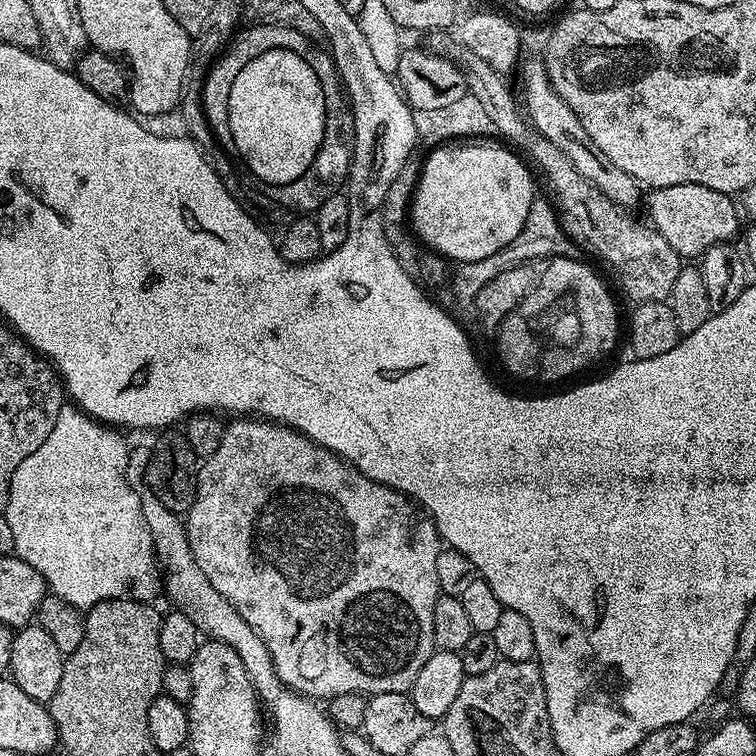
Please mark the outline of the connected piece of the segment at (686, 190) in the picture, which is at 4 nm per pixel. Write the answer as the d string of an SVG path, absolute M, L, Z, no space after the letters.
M683 184L682 186L666 186L665 188L653 188L647 193L646 204L648 200L648 216L651 227L656 229L658 234L662 234L662 238L666 238L666 242L670 242L670 246L674 246L674 250L682 258L699 258L710 246L715 244L726 244L735 241L741 231L740 220L736 217L736 208L738 212L738 204L736 204L731 195L718 190L710 190L710 186L698 186L697 184Z

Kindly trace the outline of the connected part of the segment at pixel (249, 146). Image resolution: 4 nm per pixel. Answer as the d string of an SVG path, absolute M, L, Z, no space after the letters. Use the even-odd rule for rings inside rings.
M270 50L266 54L258 54L258 58L254 58L254 62L247 64L241 72L238 73L238 79L234 81L234 86L230 90L230 110L228 111L230 118L230 134L232 135L231 147L236 148L238 155L244 159L244 164L267 186L275 186L278 184L292 183L298 178L302 178L310 164L316 159L320 145L322 145L324 119L327 117L326 97L322 86L318 82L318 74L314 74L314 70L304 61L303 56L299 56L296 52L290 50Z

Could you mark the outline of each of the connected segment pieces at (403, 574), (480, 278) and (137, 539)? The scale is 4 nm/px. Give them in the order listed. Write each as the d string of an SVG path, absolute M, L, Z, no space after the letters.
M236 418L233 421L233 424L229 423L225 427L222 443L218 445L218 450L214 450L214 454L203 457L196 474L196 497L186 513L188 545L194 554L194 562L198 566L198 570L202 570L202 574L206 574L206 578L210 578L210 586L214 586L214 590L218 590L218 594L222 594L222 598L226 598L226 602L230 602L230 606L234 606L234 610L238 610L238 614L242 614L242 618L246 618L246 622L250 622L250 626L254 626L258 638L262 638L262 642L266 642L266 650L270 650L270 658L274 662L274 668L278 670L278 676L282 678L282 682L287 688L294 688L296 691L304 693L305 696L313 698L321 698L320 696L331 698L338 694L354 694L355 692L361 693L365 697L386 694L387 692L411 693L414 678L418 678L418 670L422 670L422 666L426 666L426 658L430 658L436 648L434 642L434 602L438 602L438 598L442 595L438 586L438 554L442 547L442 541L432 517L421 511L404 493L366 478L366 474L359 472L347 460L335 456L330 450L323 448L321 444L315 444L313 440L306 438L295 428L287 428L285 424L277 424L263 418Z
M537 195L530 206L530 214L526 214L527 224L518 230L518 238L510 242L510 246L502 246L498 254L490 254L490 258L478 258L478 262L457 263L450 276L450 288L456 291L460 300L475 301L478 290L490 282L490 278L498 278L502 270L510 270L519 264L525 264L531 260L553 260L556 256L570 258L571 260L584 260L586 253L582 246L578 246L562 230L560 214L556 211L556 205L547 195Z
M66 402L62 410L59 411L58 419L54 422L54 427L50 430L46 441L42 442L42 445L18 466L18 470L14 470L12 481L8 484L8 505L2 510L6 522L10 522L12 548L15 555L30 566L34 566L34 570L38 570L42 574L47 591L51 595L62 598L81 610L90 609L103 600L125 599L129 593L133 600L152 602L155 601L156 591L159 593L162 588L162 572L158 567L156 552L152 548L152 535L142 515L141 493L136 492L128 480L128 448L121 436L123 435L117 429L102 424L99 420L86 415L75 404Z

